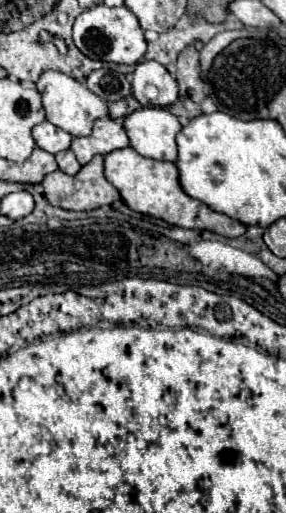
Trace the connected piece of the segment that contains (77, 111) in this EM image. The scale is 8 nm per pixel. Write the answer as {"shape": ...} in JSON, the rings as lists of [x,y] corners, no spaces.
{"shape":[[[60,71],[42,73],[42,77],[38,79],[36,87],[38,87],[40,95],[42,95],[42,105],[44,105],[44,111],[46,111],[46,119],[52,125],[68,131],[74,137],[90,135],[94,121],[108,117],[108,103],[102,97],[94,95],[80,81],[68,77],[64,73],[60,73]]]}

